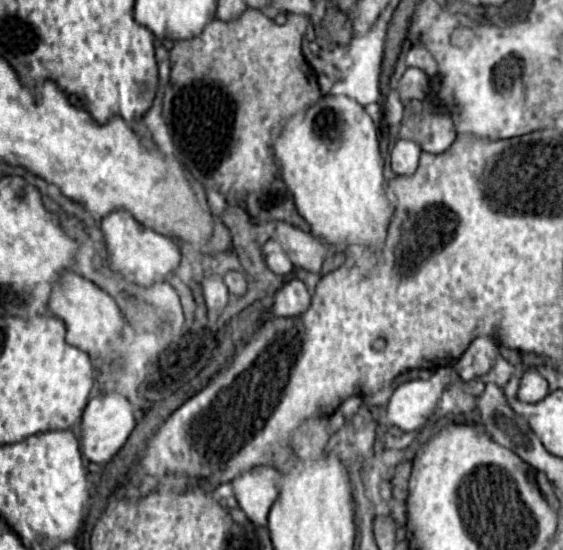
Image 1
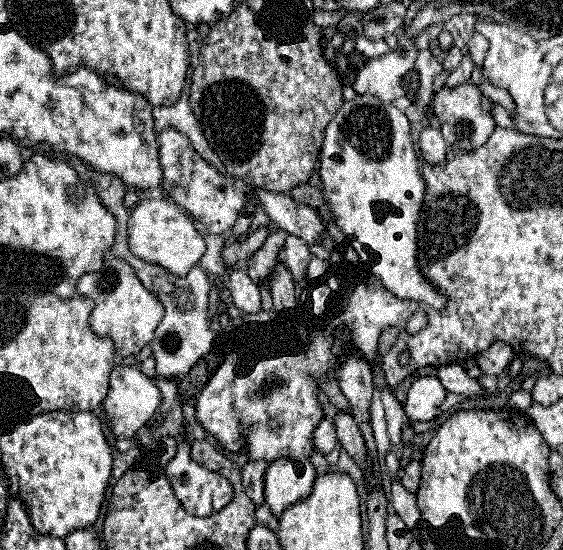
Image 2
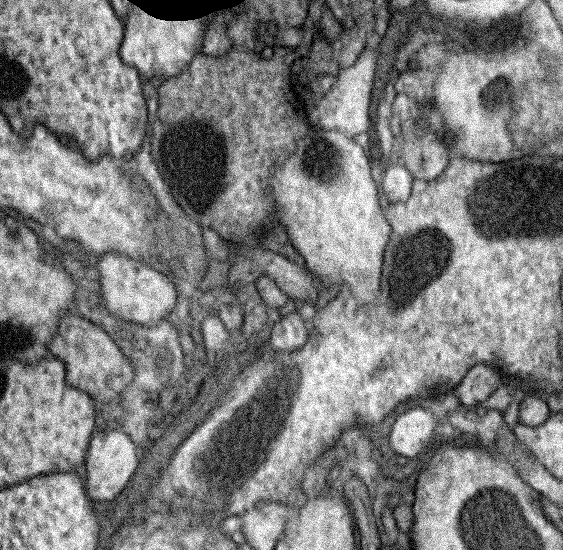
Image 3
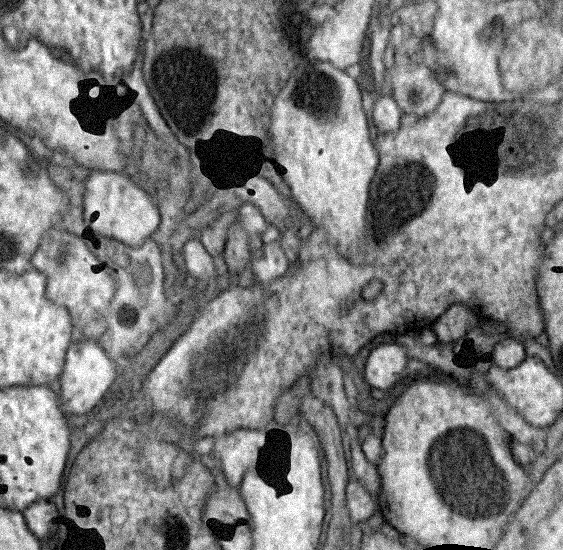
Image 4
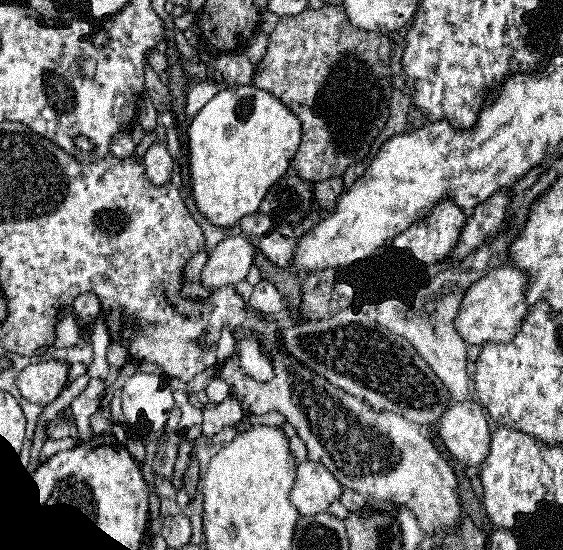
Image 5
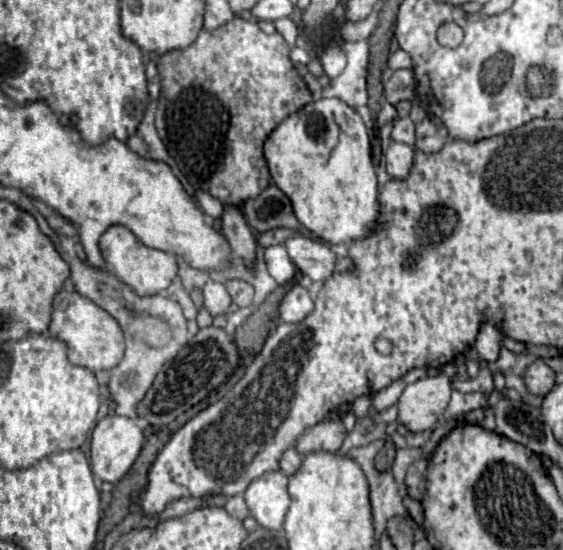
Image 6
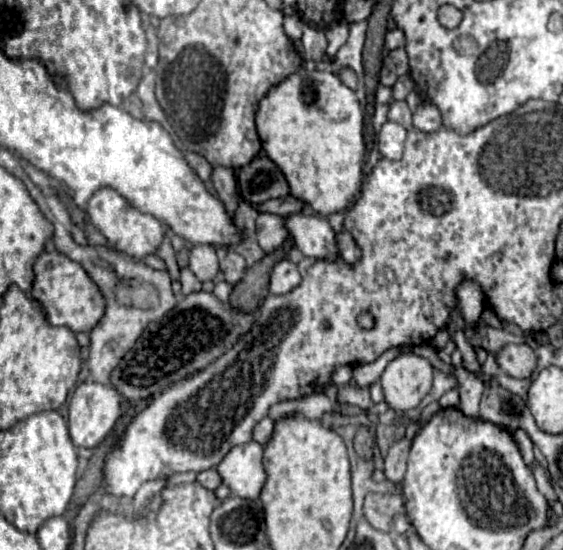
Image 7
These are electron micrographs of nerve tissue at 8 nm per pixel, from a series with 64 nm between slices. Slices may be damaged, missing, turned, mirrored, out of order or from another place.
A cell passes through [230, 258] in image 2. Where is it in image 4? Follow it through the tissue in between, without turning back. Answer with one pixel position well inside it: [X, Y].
[223, 201]

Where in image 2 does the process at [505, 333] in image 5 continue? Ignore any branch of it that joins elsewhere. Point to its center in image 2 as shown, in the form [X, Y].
[125, 311]

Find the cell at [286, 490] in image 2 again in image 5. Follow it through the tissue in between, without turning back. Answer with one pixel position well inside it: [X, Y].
[314, 490]

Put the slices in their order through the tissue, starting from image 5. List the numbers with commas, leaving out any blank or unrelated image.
5, 7, 6, 1, 3, 4, 2

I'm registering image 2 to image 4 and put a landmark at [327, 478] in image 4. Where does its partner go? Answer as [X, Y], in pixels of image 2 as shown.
[367, 510]

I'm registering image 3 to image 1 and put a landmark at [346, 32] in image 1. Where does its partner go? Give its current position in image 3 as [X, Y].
[334, 62]

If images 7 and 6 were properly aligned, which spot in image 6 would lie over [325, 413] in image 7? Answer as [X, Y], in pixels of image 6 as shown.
[344, 437]

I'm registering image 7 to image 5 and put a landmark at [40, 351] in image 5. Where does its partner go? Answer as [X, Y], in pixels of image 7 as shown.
[513, 328]

